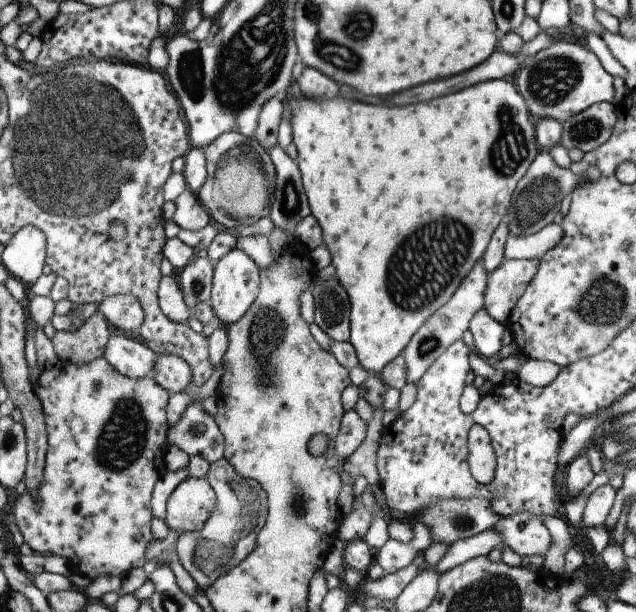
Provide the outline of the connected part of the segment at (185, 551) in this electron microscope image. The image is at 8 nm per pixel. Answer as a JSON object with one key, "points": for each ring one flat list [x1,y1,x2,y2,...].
{"points":[[225,457,211,463,207,481,211,483,217,497,215,509,203,529,199,529,199,533,183,533,177,541,181,563,193,575,193,579,197,579,203,591,207,591,215,581,227,577,235,569,235,565,241,565,257,549,259,533,267,525,271,511,269,493,263,483,245,479]]}

